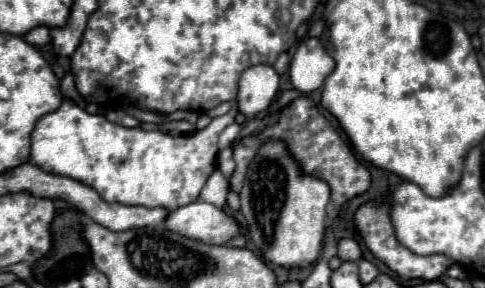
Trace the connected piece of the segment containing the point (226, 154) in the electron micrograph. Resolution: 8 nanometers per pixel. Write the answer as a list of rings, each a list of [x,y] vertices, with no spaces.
[[[231,148],[219,152],[217,168],[219,168],[227,178],[231,178],[231,174],[233,174],[233,170],[235,170],[235,162],[233,162],[233,152],[231,152]]]

